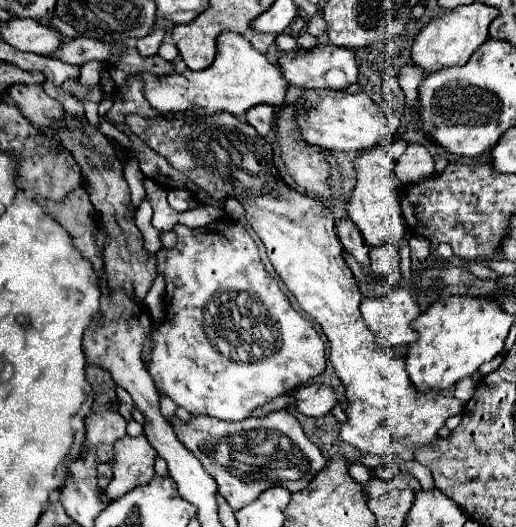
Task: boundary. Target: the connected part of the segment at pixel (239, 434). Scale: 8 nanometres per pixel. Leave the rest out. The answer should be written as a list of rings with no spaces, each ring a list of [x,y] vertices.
[[[288,410],[272,412],[266,418],[246,418],[242,422],[226,422],[210,416],[192,416],[188,422],[182,422],[174,416],[170,424],[178,440],[216,480],[218,492],[226,498],[232,510],[246,506],[258,498],[260,492],[276,484],[288,488],[290,492],[300,492],[328,462],[320,454],[320,448],[306,438],[300,422]]]

